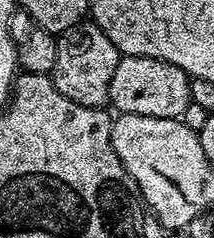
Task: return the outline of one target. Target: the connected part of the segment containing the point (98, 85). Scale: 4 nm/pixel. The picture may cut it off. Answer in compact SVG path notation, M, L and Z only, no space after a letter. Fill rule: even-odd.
M82 22L75 27L67 29L57 36L57 53L55 66L51 73L53 85L71 102L79 102L83 106L100 108L109 104L109 91L111 90L111 74L115 74L115 66L119 66L121 52L99 30L99 26L92 22Z

